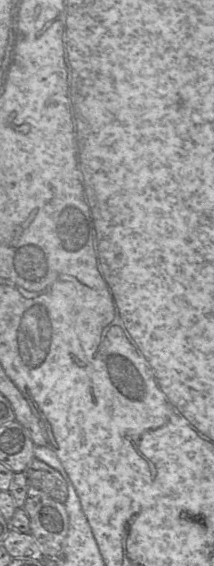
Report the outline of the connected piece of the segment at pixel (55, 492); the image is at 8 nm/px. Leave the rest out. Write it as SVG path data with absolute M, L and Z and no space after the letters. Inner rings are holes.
M34 458L24 472L29 486L42 490L53 499L65 503L68 489L61 474L45 462Z

